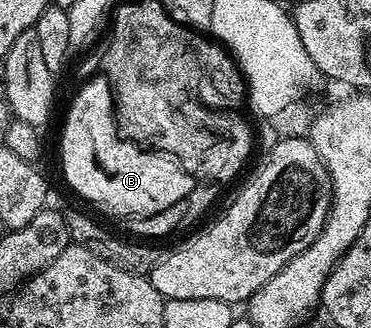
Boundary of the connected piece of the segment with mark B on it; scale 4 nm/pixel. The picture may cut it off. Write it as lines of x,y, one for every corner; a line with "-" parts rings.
96,73
79,92
71,99
71,108
63,119
63,136
59,139
59,155
63,158
63,175
67,183
83,199
112,211
122,217
138,217
161,213
161,209
169,209
177,202
187,198
195,187
196,180
192,172
183,175
179,167
171,167
164,159
154,159
151,155
143,155
135,147
127,147
127,143
119,143
115,131
111,131
111,123
115,120
112,110
112,97
108,76

